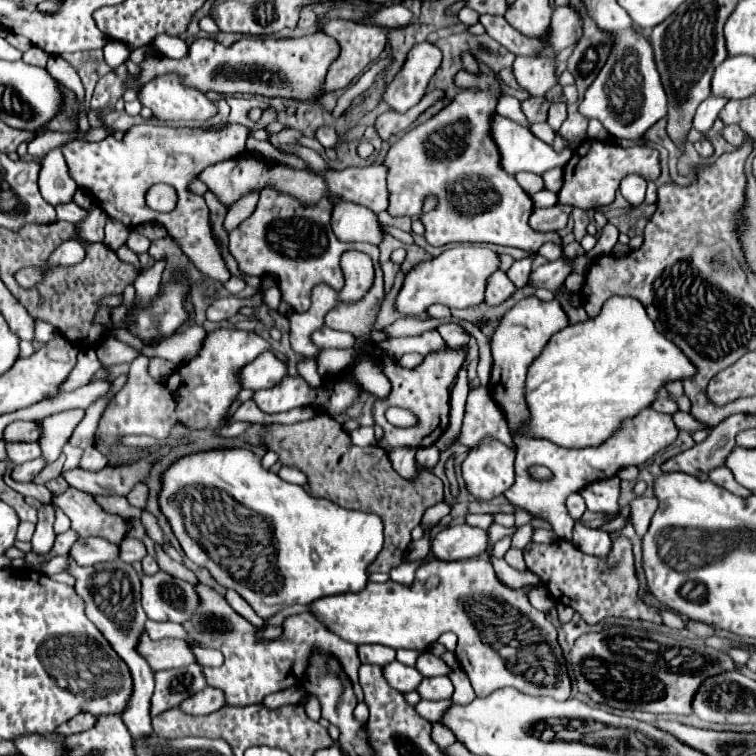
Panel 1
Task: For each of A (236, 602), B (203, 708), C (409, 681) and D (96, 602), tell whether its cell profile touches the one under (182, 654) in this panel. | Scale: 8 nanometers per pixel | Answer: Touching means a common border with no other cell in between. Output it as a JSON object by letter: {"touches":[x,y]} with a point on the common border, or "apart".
{"A":"apart","B":"apart","C":"apart","D":{"touches":[143,655]}}

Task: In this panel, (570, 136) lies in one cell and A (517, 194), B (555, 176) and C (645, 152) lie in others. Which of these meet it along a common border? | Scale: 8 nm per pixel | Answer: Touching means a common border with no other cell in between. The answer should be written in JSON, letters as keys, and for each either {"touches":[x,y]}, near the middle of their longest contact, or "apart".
{"A":"apart","B":"apart","C":{"touches":[580,143]}}

